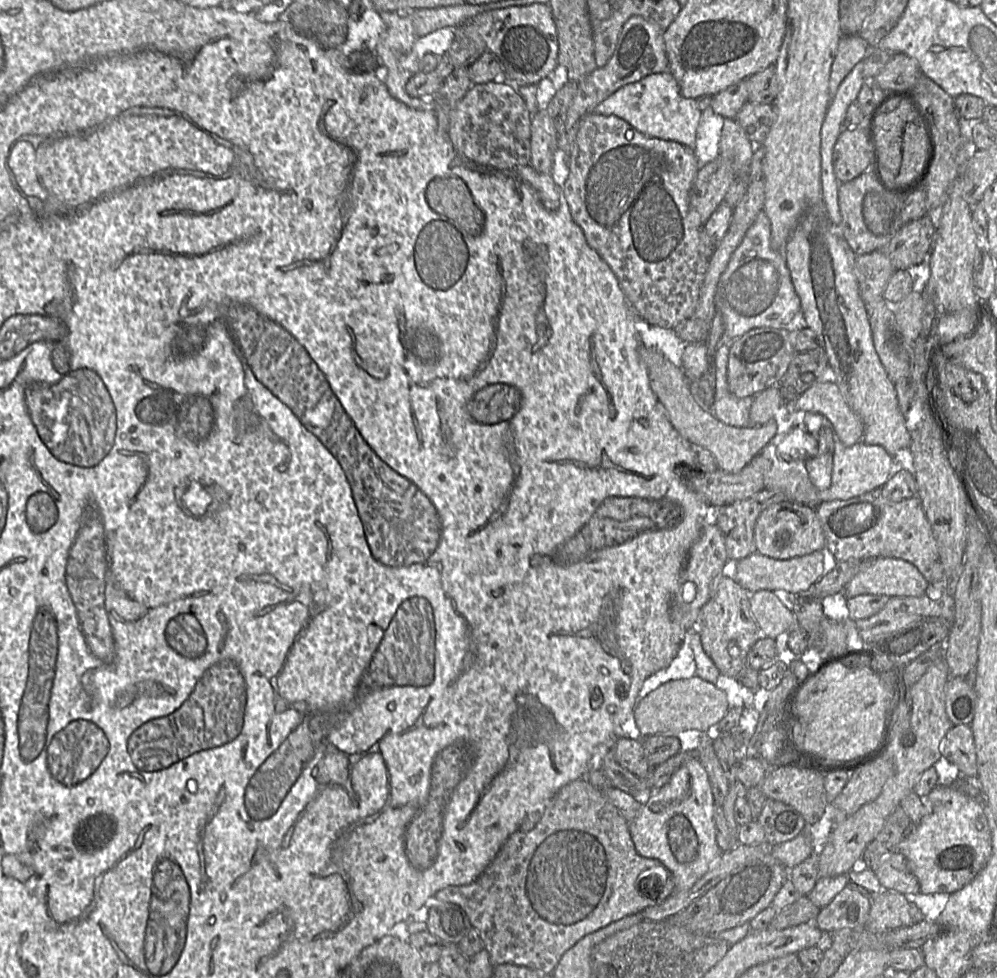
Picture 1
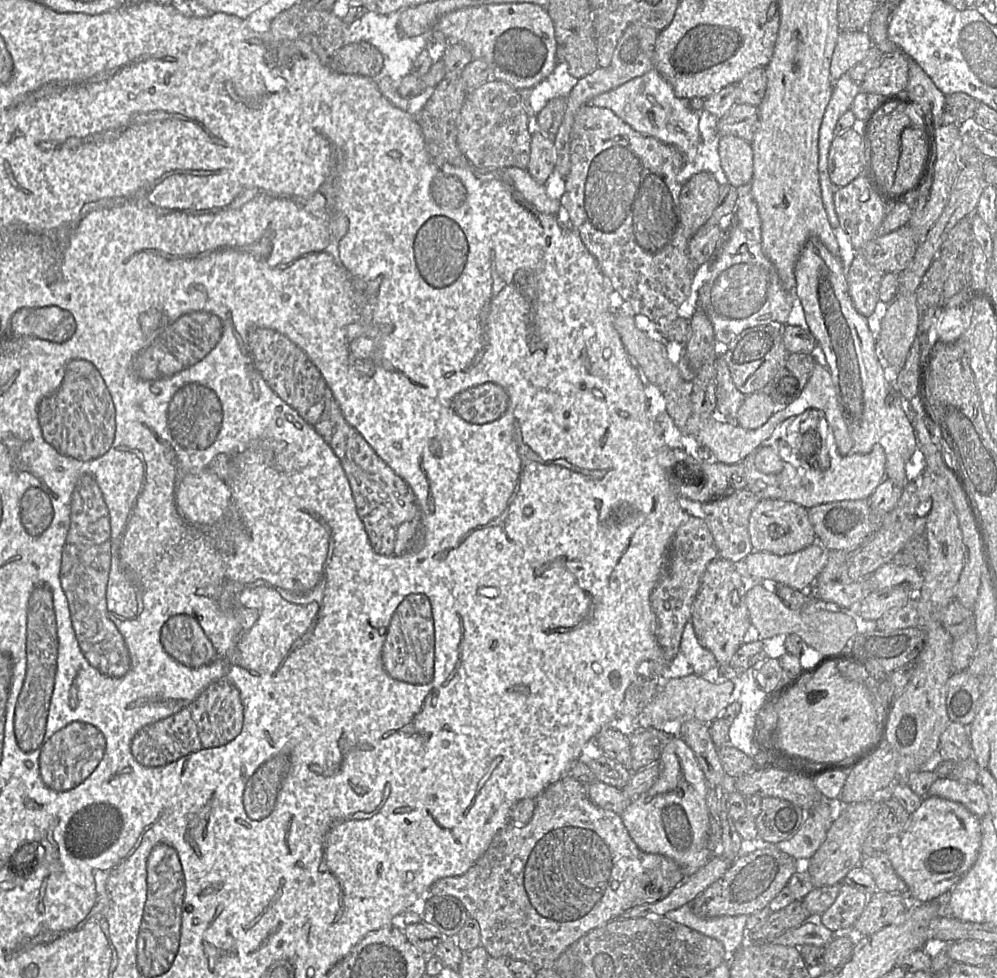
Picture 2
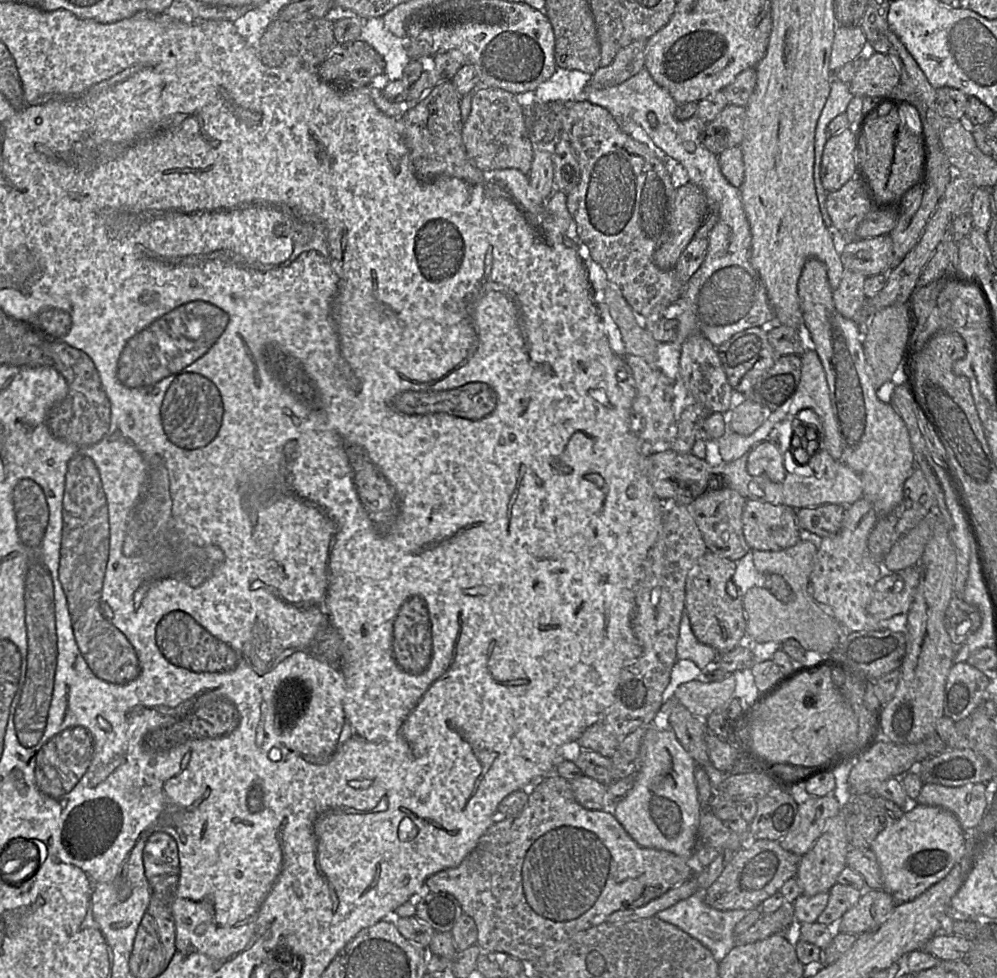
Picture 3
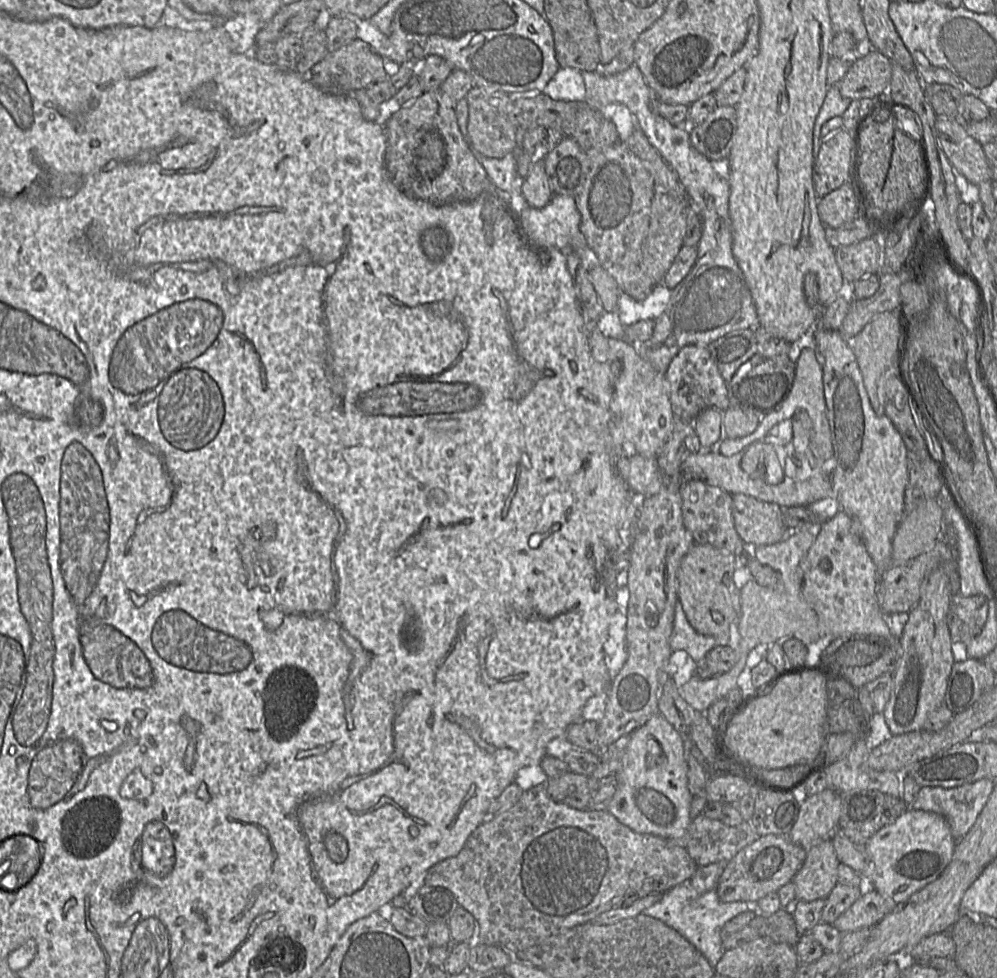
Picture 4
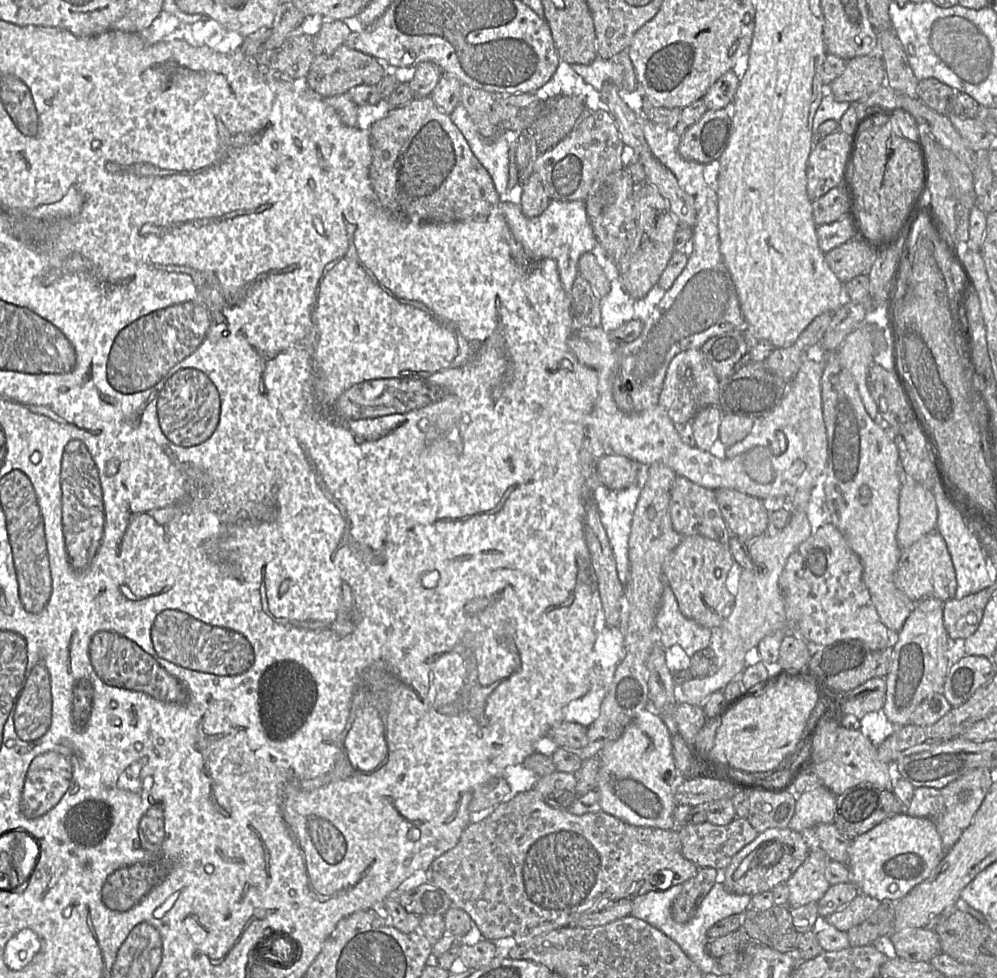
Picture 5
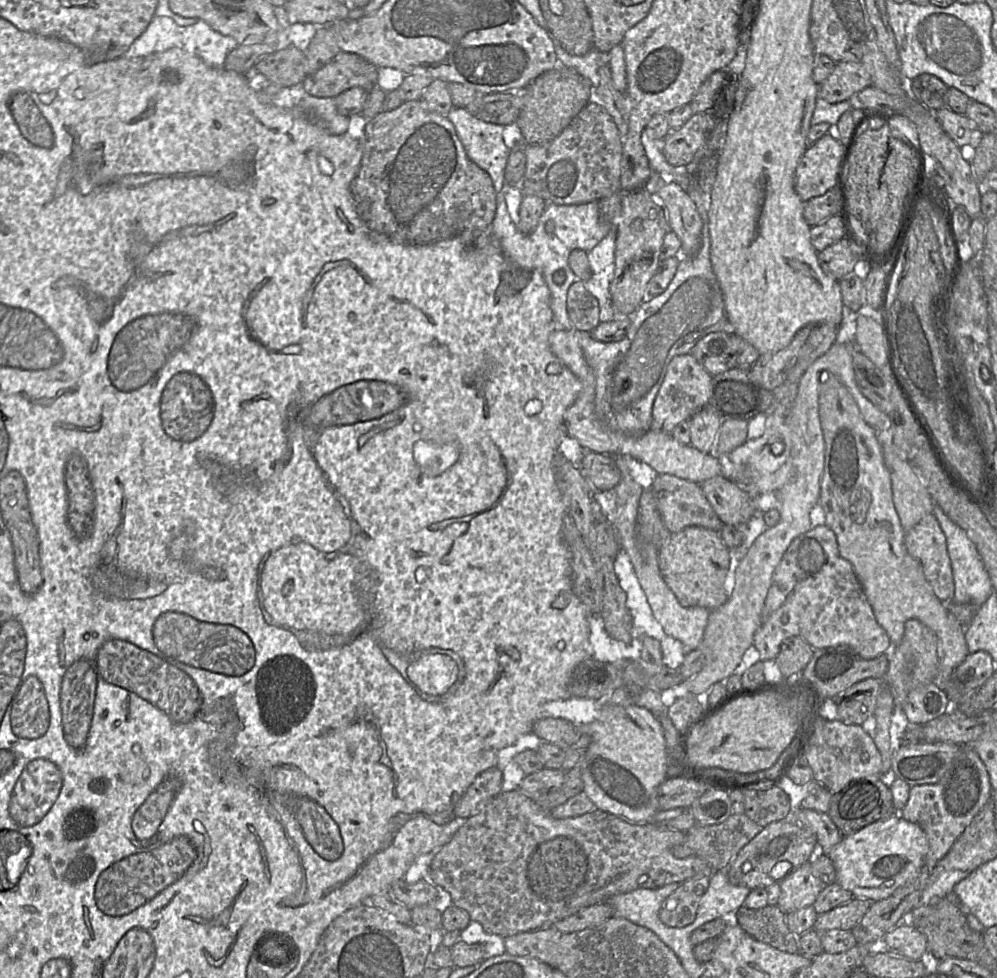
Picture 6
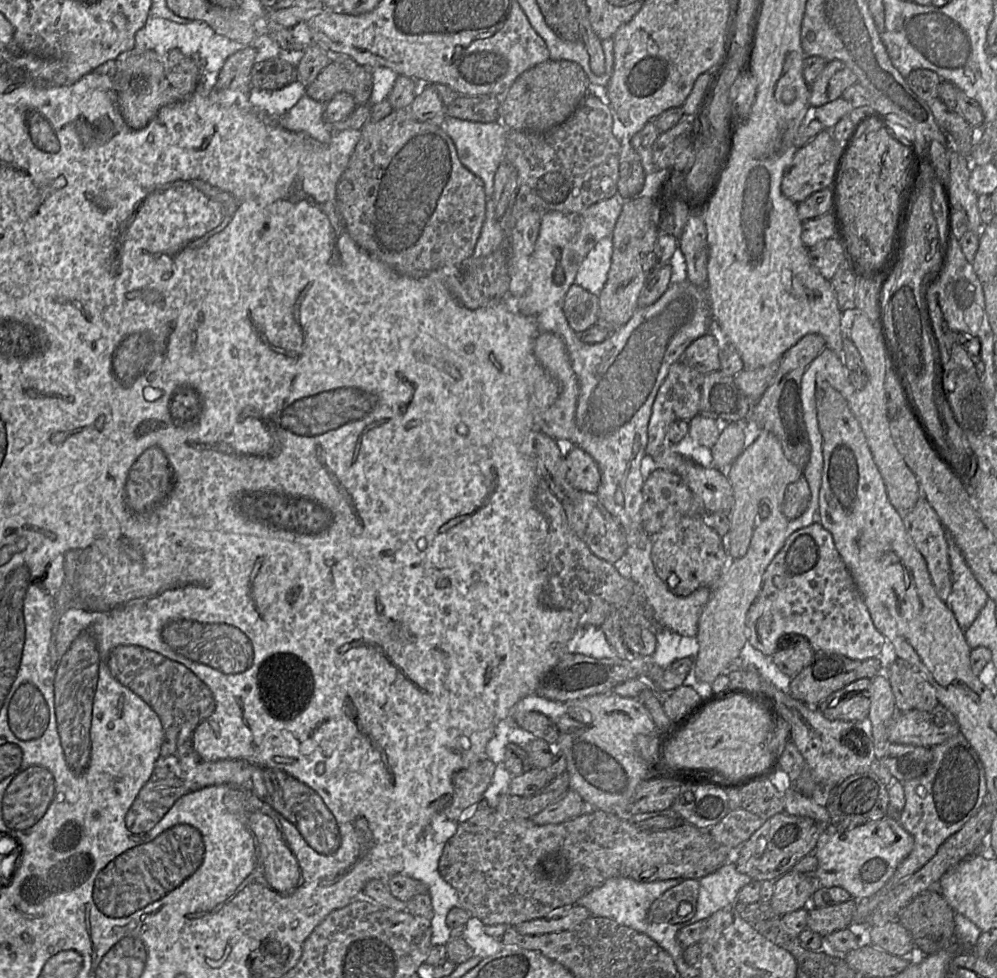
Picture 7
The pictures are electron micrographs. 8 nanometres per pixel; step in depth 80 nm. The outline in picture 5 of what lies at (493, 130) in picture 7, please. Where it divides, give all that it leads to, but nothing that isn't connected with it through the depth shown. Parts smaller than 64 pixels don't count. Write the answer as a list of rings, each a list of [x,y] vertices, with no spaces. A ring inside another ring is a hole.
[[[461,103],[454,108],[450,118],[467,140],[473,154],[488,171],[498,195],[505,193],[509,181],[509,146],[504,134],[494,140],[484,139]]]

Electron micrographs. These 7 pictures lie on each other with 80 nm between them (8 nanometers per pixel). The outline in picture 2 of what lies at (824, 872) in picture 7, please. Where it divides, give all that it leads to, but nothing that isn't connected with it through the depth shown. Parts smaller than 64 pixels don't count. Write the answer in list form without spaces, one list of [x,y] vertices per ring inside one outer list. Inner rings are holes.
[[[923,797],[904,829],[886,841],[884,853],[896,874],[907,884],[909,894],[922,902],[952,890],[977,860],[981,844],[980,819],[959,802]]]

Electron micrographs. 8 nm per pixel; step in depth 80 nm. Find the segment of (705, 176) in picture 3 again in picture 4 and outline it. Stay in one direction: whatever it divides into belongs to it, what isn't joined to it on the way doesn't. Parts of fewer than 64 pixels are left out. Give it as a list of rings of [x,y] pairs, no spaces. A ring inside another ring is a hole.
[[[635,63],[625,71],[615,75],[604,75],[599,71],[580,72],[586,87],[585,103],[601,112],[605,112],[607,108],[611,108],[614,105],[624,105],[628,108],[636,121],[636,125],[645,133],[650,144],[657,149],[663,159],[677,173],[681,184],[692,202],[692,208],[696,211],[702,222],[702,236],[696,246],[697,258],[693,267],[687,276],[671,290],[670,301],[665,311],[654,320],[655,324],[651,338],[643,344],[630,344],[655,370],[665,374],[672,359],[685,346],[696,345],[707,347],[710,343],[729,332],[760,327],[750,290],[732,252],[733,238],[729,216],[730,186],[727,179],[714,171],[711,160],[691,145],[690,131],[695,125],[699,124],[686,119],[688,127],[684,124],[673,125],[667,119],[653,112],[651,102],[653,98],[657,97],[648,86],[642,72]]]

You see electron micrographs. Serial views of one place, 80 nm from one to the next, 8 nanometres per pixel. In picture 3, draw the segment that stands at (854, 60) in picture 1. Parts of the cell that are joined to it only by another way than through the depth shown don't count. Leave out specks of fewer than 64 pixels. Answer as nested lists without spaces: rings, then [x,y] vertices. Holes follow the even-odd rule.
[[[859,25],[837,26],[832,43],[830,71],[833,73],[846,63],[856,60],[866,43],[866,36]]]

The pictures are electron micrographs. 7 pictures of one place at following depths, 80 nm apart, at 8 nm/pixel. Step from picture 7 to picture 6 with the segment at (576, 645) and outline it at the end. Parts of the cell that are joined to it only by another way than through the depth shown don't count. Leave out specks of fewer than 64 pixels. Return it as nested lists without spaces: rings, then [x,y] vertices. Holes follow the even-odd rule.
[[[601,613],[589,615],[590,635],[588,638],[589,658],[604,662],[617,663],[639,657],[639,640],[632,638],[631,643],[613,639],[606,631]]]

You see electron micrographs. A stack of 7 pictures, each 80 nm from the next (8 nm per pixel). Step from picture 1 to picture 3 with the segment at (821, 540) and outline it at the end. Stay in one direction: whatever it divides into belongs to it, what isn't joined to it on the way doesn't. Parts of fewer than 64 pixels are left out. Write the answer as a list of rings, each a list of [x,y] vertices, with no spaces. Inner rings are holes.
[[[758,500],[746,501],[742,529],[751,550],[779,551],[804,537],[797,524],[795,509]]]

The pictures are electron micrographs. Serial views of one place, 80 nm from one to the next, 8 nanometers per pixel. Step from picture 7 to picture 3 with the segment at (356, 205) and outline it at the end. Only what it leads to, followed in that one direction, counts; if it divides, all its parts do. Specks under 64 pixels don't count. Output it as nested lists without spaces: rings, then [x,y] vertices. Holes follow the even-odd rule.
[[[451,81],[439,83],[398,118],[400,134],[409,149],[414,170],[422,179],[450,176],[469,184],[484,180],[482,170],[468,157],[462,141],[461,97]]]

